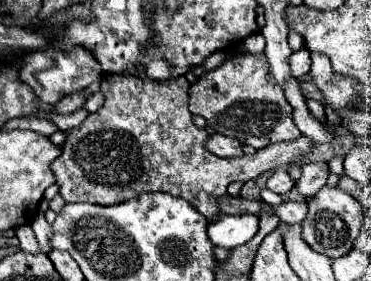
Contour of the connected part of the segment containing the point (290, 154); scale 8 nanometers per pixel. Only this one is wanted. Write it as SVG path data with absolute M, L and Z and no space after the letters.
M129 72L103 76L101 94L105 96L105 104L95 114L89 114L81 126L67 132L63 152L51 166L63 200L67 204L91 202L105 206L159 190L183 196L213 222L221 214L217 198L227 196L231 182L247 182L259 178L263 172L285 168L309 156L315 146L311 138L299 136L297 140L275 142L253 155L219 158L203 146L207 132L193 124L187 90L189 82L185 76L167 80L151 80Z

